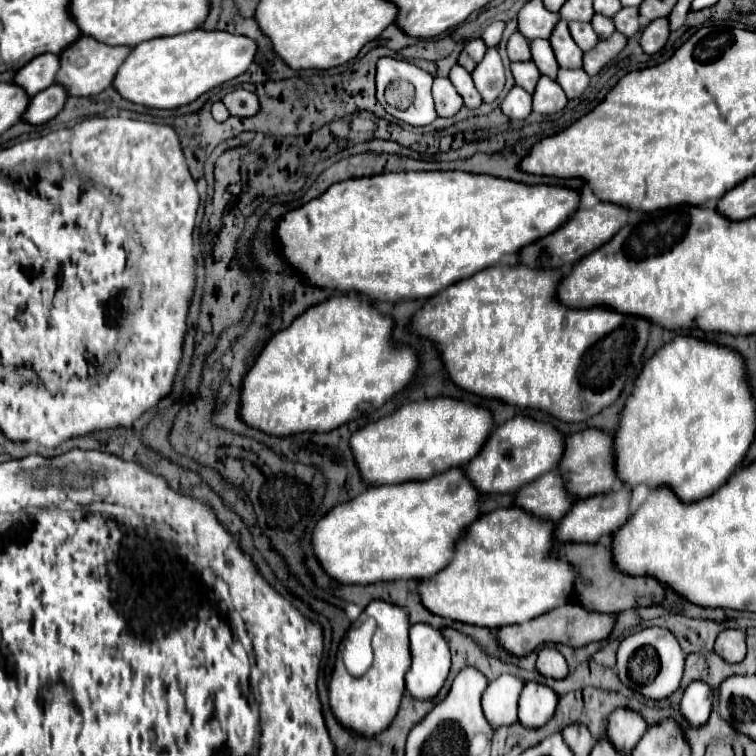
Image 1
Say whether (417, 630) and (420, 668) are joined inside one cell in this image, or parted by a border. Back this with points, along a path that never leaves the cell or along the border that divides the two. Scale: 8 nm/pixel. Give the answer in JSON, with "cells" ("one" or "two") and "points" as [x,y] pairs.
{"cells":"one","points":[[422,649]]}

